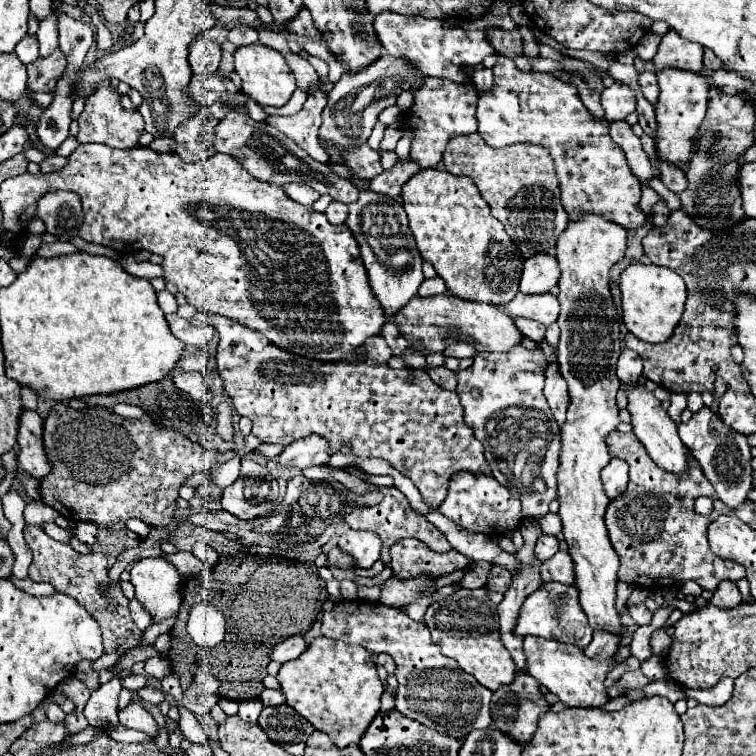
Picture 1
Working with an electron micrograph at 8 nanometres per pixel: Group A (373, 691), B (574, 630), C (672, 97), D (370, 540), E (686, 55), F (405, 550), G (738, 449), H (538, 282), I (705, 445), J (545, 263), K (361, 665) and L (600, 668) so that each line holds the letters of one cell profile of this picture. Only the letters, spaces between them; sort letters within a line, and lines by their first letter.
A K
B
C
D
E
F
G I
H J
L

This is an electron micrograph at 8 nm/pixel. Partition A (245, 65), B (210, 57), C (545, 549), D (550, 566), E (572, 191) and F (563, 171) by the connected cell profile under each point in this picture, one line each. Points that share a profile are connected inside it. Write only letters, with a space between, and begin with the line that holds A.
A
B
C
D
E F

